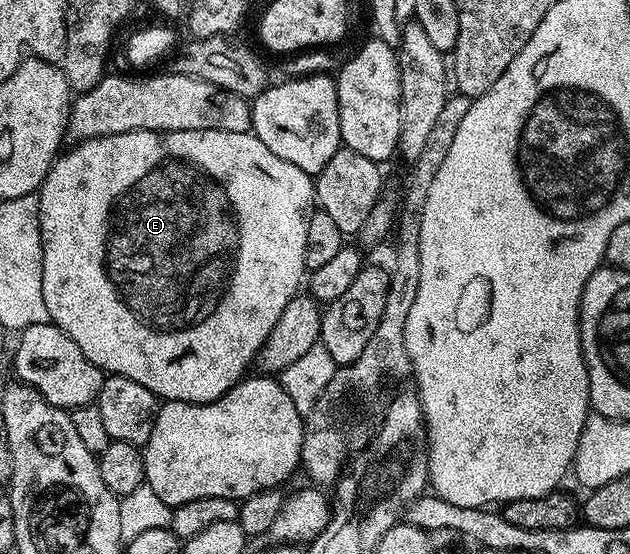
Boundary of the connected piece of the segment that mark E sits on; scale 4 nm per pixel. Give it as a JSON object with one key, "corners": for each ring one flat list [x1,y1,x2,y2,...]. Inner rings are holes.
{"corners":[[136,130,135,132,119,132,111,136,102,138,87,138,84,142,76,143,72,148,66,149,54,161,53,167,47,172,47,176,41,182,39,200,39,228,41,229,41,259,43,260,43,300,47,303,47,312,49,321,54,326,67,332,75,344,106,375,112,376,118,374,127,380,135,380,135,384,143,384,152,394,156,394,158,399,168,400,170,402,214,402,224,396,231,387,246,377,248,366,254,365,257,353,263,348,267,336,271,336,271,330,275,324,279,324,279,316,283,316,283,308,294,296,299,293,303,286,303,279,306,277,305,268,305,249,307,248,307,228,309,227,309,215,315,206,315,182,307,172,295,168,295,164,287,164,283,156,275,156,263,140,259,140,256,134,250,132,223,132,222,130,196,130,195,132,171,132,166,130,158,132,156,130]]}

